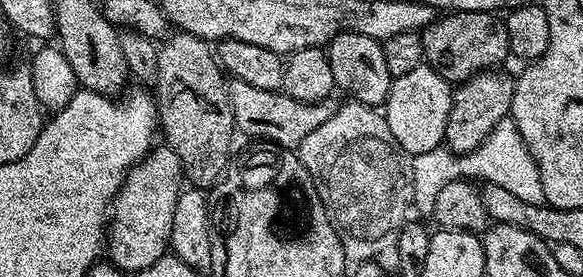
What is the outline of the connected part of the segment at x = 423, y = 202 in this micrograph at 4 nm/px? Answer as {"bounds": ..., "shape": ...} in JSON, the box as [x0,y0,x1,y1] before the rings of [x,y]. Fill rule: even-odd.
{"bounds":[413,118,545,217],"shape":[[[512,118],[499,121],[499,125],[485,138],[483,145],[473,151],[458,153],[442,145],[427,153],[413,156],[413,207],[416,214],[418,211],[419,214],[425,215],[421,217],[432,216],[435,201],[438,200],[443,185],[451,185],[451,181],[456,179],[491,181],[495,185],[503,185],[503,189],[515,193],[515,197],[520,197],[527,205],[545,203],[540,169]]]}

